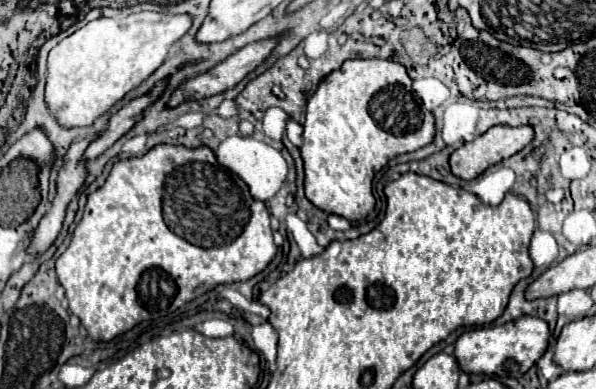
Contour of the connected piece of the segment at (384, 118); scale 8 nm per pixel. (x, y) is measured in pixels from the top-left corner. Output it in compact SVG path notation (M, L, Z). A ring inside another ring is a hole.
M368 58L368 60L346 60L342 68L326 76L306 104L304 120L304 142L300 146L306 172L306 198L328 214L338 214L348 220L362 220L372 212L376 200L370 184L374 174L386 166L386 162L398 154L414 152L432 142L436 132L434 116L422 106L412 90L412 80L406 68L392 60Z

